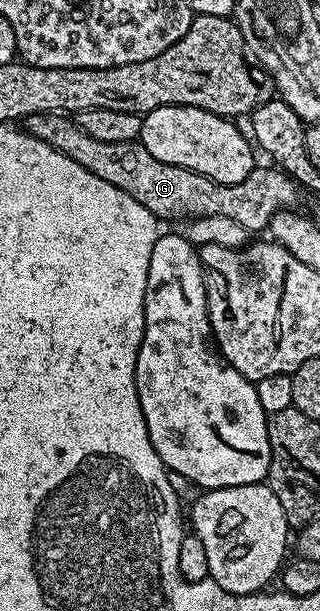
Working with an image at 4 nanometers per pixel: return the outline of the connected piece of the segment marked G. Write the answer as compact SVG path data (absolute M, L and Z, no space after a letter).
M63 113L31 115L25 121L25 129L33 137L53 145L53 149L65 153L65 157L77 161L77 165L89 169L89 173L101 177L101 181L109 181L109 185L117 185L117 189L129 193L129 197L141 201L141 205L145 205L149 213L153 213L156 218L163 221L166 221L170 215L180 215L180 220L183 221L205 217L230 217L232 221L237 221L237 225L245 225L248 232L255 233L262 227L264 230L278 211L289 211L300 206L298 204L299 194L301 194L299 184L286 171L280 171L271 165L266 165L267 167L257 165L249 173L249 177L245 177L243 183L225 185L201 173L193 173L193 169L181 169L181 165L165 165L165 161L157 161L157 157L153 157L153 153L149 153L149 149L145 149L138 141L133 143L97 141L97 137L89 137L89 133L85 133L85 129L81 129L74 118Z

